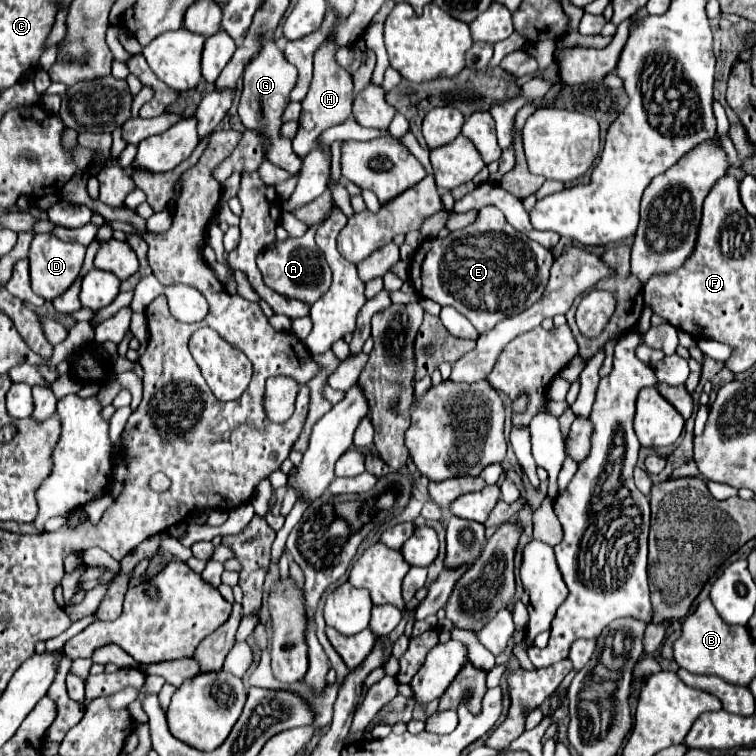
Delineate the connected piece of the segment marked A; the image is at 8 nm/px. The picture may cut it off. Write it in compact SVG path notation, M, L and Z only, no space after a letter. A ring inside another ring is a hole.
M328 218L310 227L302 237L288 237L286 241L274 241L257 257L257 265L260 269L264 282L271 289L286 297L302 299L306 303L314 303L322 293L328 291L332 273L328 263L324 261L322 251L314 243L314 233Z

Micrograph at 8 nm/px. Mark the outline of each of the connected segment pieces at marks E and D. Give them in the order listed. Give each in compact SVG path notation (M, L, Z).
M496 207L480 209L472 227L452 231L444 239L424 239L416 251L422 255L420 265L410 271L414 289L460 311L478 333L532 307L542 297L554 263L550 249L516 231Z
M44 233L44 235L34 235L32 245L30 245L30 275L32 275L32 291L44 297L46 301L52 301L60 297L78 277L82 261L86 255L86 247L80 243L66 243L60 241L58 237Z

